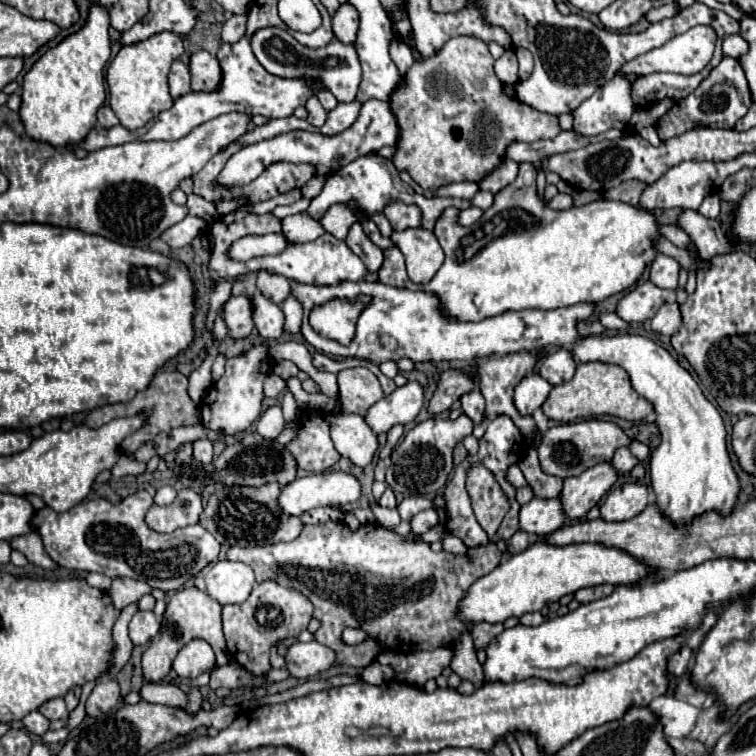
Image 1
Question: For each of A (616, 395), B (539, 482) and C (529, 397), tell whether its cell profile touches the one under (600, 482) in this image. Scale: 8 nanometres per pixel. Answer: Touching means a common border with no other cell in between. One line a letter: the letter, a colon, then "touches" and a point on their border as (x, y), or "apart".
A: apart
B: touches (562, 488)
C: apart

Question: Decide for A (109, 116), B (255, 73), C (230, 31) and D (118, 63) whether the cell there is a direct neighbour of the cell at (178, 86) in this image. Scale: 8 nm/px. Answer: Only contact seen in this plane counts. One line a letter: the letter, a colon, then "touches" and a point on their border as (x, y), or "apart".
A: apart
B: touches (183, 95)
C: apart
D: touches (167, 77)

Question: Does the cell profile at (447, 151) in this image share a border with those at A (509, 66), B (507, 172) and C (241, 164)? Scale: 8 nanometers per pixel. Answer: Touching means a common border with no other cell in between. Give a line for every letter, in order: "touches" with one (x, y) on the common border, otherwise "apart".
A: touches (496, 74)
B: touches (490, 172)
C: touches (396, 122)

